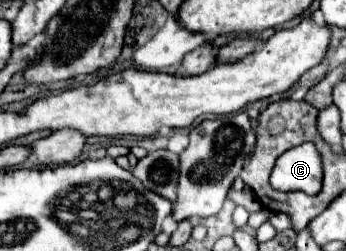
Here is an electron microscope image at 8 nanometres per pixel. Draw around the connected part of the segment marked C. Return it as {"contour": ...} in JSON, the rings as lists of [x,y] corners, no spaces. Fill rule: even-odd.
{"contour":[[[314,143],[292,147],[276,161],[270,183],[278,191],[306,191],[316,195],[322,187],[321,161]]]}

